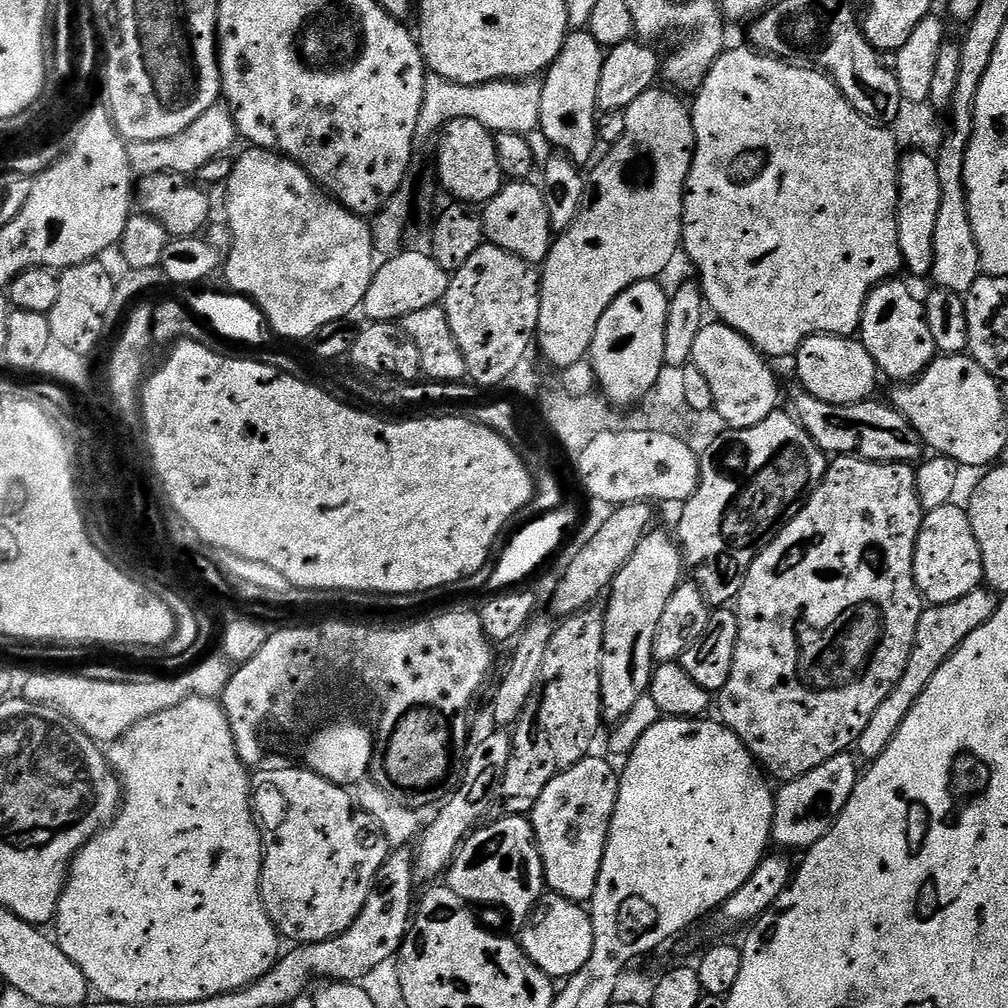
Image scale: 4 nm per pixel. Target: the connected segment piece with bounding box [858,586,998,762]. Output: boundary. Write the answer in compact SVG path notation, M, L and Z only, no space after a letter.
M984 586L975 588L973 592L966 594L966 598L925 607L920 615L916 641L902 678L896 683L895 690L888 695L886 702L882 702L878 710L874 710L874 718L870 718L870 726L862 730L858 745L858 756L861 761L871 762L883 754L886 746L890 746L890 742L898 734L902 722L910 714L910 710L916 705L920 695L926 690L930 678L934 678L936 671L956 653L958 646L962 646L967 636L974 634L974 630L978 630L996 613L997 607L997 593Z

